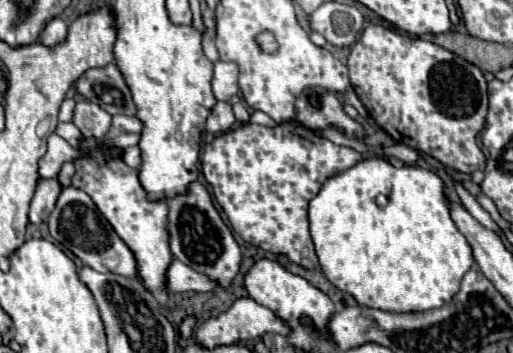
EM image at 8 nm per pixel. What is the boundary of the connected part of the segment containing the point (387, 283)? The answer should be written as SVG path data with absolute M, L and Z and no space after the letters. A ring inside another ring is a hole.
M373 156L331 176L309 204L309 224L327 280L369 308L387 312L425 312L439 308L451 302L461 278L475 264L467 238L451 218L445 182L433 170L417 164L395 168L389 160Z

